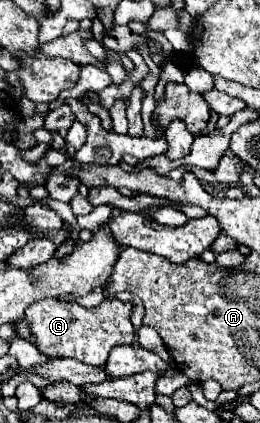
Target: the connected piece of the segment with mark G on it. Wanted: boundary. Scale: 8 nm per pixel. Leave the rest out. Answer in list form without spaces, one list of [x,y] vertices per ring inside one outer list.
[[[56,298],[40,300],[26,310],[26,320],[16,324],[16,330],[22,338],[30,340],[30,334],[36,338],[36,346],[50,358],[76,358],[84,364],[104,366],[108,354],[118,344],[132,344],[134,326],[130,322],[132,306],[120,300],[102,300],[96,308],[82,308],[78,304],[60,302]]]

